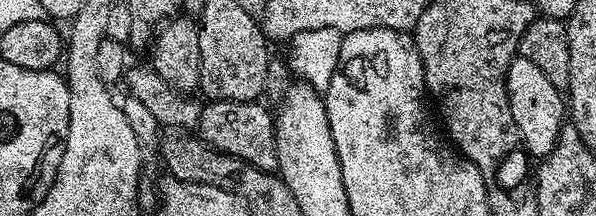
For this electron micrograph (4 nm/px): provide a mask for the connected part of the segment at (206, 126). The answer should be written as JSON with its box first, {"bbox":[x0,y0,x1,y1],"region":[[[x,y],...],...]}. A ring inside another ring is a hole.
{"bbox":[197,100,279,172],"region":[[[212,100],[204,103],[199,109],[199,126],[197,135],[204,144],[215,148],[219,152],[224,152],[230,156],[235,156],[238,160],[243,160],[251,164],[262,172],[275,172],[279,166],[277,158],[277,142],[275,141],[275,117],[272,109],[267,109],[263,102],[250,100],[249,102],[233,102],[232,100]]]}

